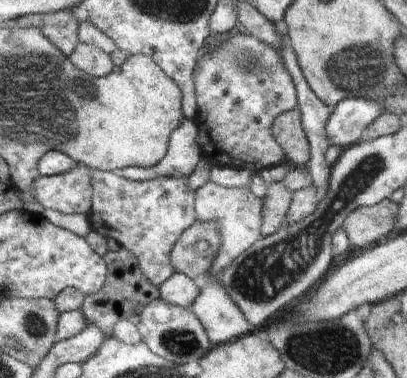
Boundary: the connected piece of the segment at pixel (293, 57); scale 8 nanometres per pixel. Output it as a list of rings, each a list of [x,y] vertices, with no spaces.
[[[278,34],[280,36],[282,53],[282,59],[284,60],[284,65],[286,69],[289,71],[291,78],[293,79],[296,93],[298,96],[298,110],[300,111],[300,117],[302,118],[302,130],[304,131],[304,135],[308,140],[310,146],[310,161],[308,162],[308,167],[310,168],[310,177],[309,182],[311,186],[315,187],[317,192],[322,195],[325,193],[325,190],[328,188],[329,184],[329,167],[325,163],[325,152],[327,152],[327,148],[329,148],[330,144],[327,140],[326,135],[326,124],[331,116],[331,113],[334,111],[332,107],[326,105],[312,90],[308,85],[308,82],[305,80],[304,74],[302,72],[302,68],[298,63],[297,55],[295,54],[292,46],[290,45],[290,38],[286,34]]]

